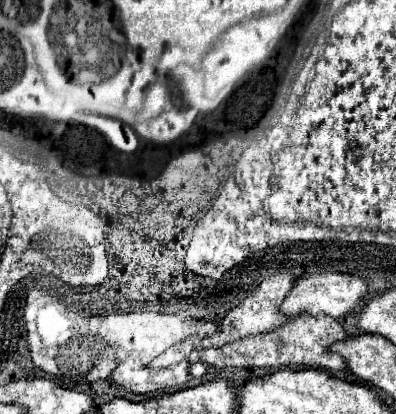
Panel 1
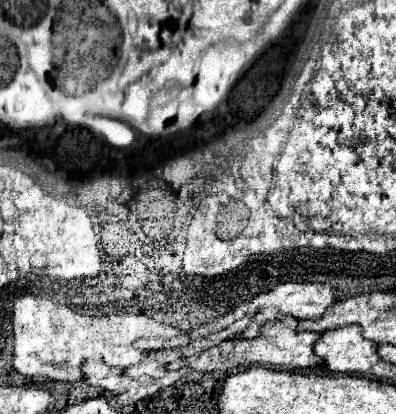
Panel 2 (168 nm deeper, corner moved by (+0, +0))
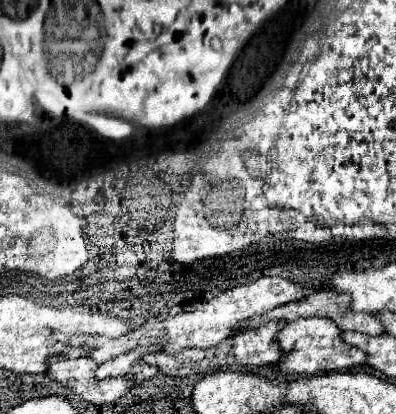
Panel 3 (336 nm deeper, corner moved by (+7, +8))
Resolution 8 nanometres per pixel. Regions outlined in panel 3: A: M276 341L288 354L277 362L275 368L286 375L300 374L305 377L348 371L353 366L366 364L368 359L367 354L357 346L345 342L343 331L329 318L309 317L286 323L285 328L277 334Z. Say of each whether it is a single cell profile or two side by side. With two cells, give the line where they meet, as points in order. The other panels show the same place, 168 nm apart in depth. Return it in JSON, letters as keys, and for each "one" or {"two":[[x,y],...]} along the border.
{"A":"one"}

